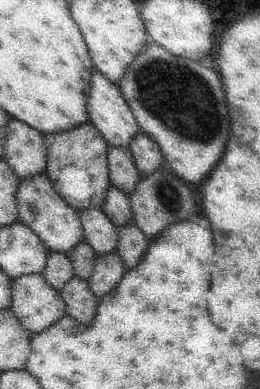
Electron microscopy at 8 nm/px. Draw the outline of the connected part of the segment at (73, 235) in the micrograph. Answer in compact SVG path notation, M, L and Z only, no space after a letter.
M46 172L33 178L21 180L16 194L17 206L21 222L29 226L50 252L63 252L69 255L71 250L84 240L83 227L78 211L69 206L49 180Z

